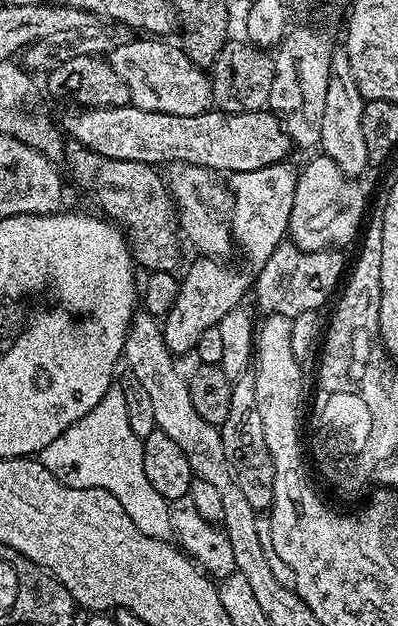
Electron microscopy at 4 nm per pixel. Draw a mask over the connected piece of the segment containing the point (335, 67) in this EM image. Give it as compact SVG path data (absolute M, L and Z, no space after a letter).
M344 50L333 51L330 59L327 97L324 99L319 147L321 153L334 160L341 171L351 176L358 176L358 173L364 171L366 166L369 167L370 164L363 132L365 103L366 99L358 89L355 77L352 76L351 65L348 64L346 52Z

